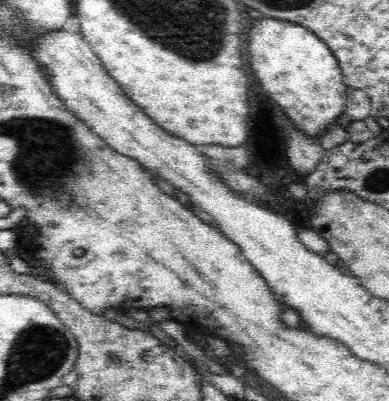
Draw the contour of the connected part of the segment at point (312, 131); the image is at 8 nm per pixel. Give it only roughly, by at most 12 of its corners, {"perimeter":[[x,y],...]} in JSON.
{"perimeter":[[253,19],[247,48],[261,87],[318,140],[348,86],[308,28]]}

